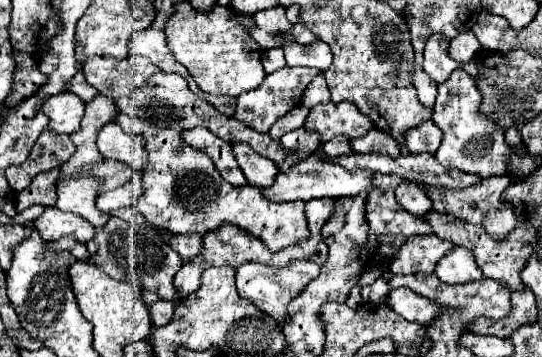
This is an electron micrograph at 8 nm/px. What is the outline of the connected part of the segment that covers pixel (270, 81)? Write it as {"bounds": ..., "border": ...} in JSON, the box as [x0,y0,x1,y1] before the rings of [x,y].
{"bounds":[234,66,322,132],"border":[[[284,66],[284,68],[268,74],[268,78],[262,82],[262,86],[258,86],[258,90],[250,90],[250,92],[238,96],[234,118],[238,118],[244,126],[250,126],[252,130],[268,132],[270,126],[278,118],[282,118],[288,110],[292,110],[294,106],[300,104],[302,92],[306,90],[306,86],[318,74],[322,74],[322,72],[320,70],[310,70],[310,68],[290,68],[290,66]]]}

